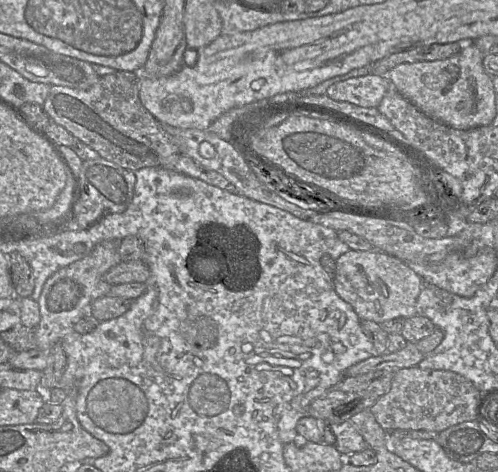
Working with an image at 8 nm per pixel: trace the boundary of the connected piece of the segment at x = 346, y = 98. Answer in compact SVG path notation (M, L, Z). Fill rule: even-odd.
M369 73L331 85L326 95L335 101L349 102L364 108L377 108L391 87L386 76Z

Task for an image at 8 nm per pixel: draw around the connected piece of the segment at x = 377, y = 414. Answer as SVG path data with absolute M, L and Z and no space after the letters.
M413 366L394 373L390 390L378 398L370 411L387 432L426 430L440 433L449 427L473 421L480 393L471 381L458 373Z

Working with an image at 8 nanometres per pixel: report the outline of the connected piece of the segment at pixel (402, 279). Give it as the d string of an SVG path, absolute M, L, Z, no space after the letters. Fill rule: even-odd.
M349 249L336 261L335 291L352 306L360 320L381 324L395 318L406 319L417 315L416 301L423 285L423 279L402 260L375 249Z

